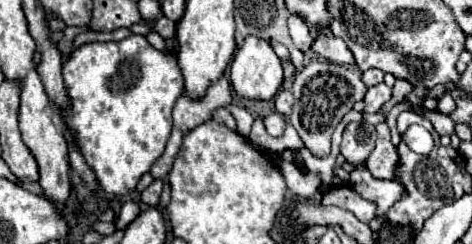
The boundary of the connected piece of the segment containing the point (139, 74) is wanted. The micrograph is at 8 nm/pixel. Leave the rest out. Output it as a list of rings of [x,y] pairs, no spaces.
[[[132,34],[120,42],[88,42],[74,48],[62,62],[62,76],[72,98],[72,110],[66,122],[76,132],[80,150],[94,168],[102,190],[114,196],[132,192],[142,174],[150,172],[152,164],[162,156],[170,138],[172,108],[184,90],[184,78],[176,58],[152,48],[144,36]]]

